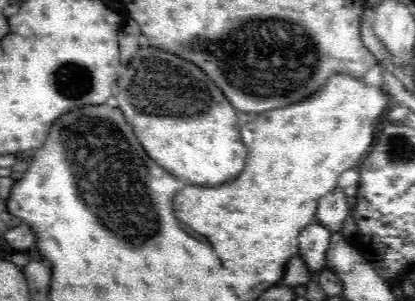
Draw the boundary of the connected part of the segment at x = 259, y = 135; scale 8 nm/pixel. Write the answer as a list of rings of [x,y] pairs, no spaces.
[[[334,75],[330,77],[328,85],[316,93],[316,97],[312,95],[286,109],[256,115],[254,121],[241,127],[241,138],[247,147],[248,157],[244,173],[240,173],[236,181],[218,187],[184,187],[174,197],[176,219],[212,245],[224,269],[238,271],[252,267],[258,281],[262,277],[262,281],[268,281],[268,285],[279,285],[288,260],[300,257],[300,233],[315,221],[319,200],[338,187],[341,174],[352,174],[354,165],[371,149],[382,119],[380,117],[384,117],[384,111],[393,105],[390,98],[383,86],[370,86],[362,79],[348,75]]]

